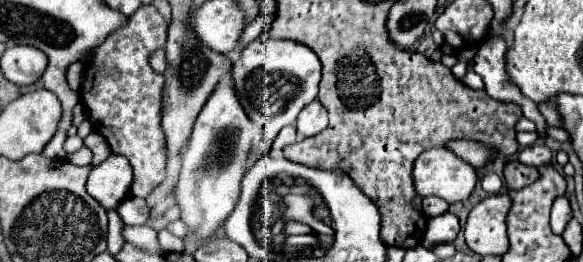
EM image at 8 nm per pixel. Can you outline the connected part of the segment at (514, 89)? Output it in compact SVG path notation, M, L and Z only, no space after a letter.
M493 37L493 39L485 39L485 43L477 49L473 61L475 67L473 71L477 75L483 77L485 81L485 91L497 99L497 101L511 101L517 103L523 109L523 115L531 121L535 121L537 131L545 133L545 119L543 115L537 111L537 105L527 99L521 89L511 81L509 73L507 73L507 43L501 37Z

